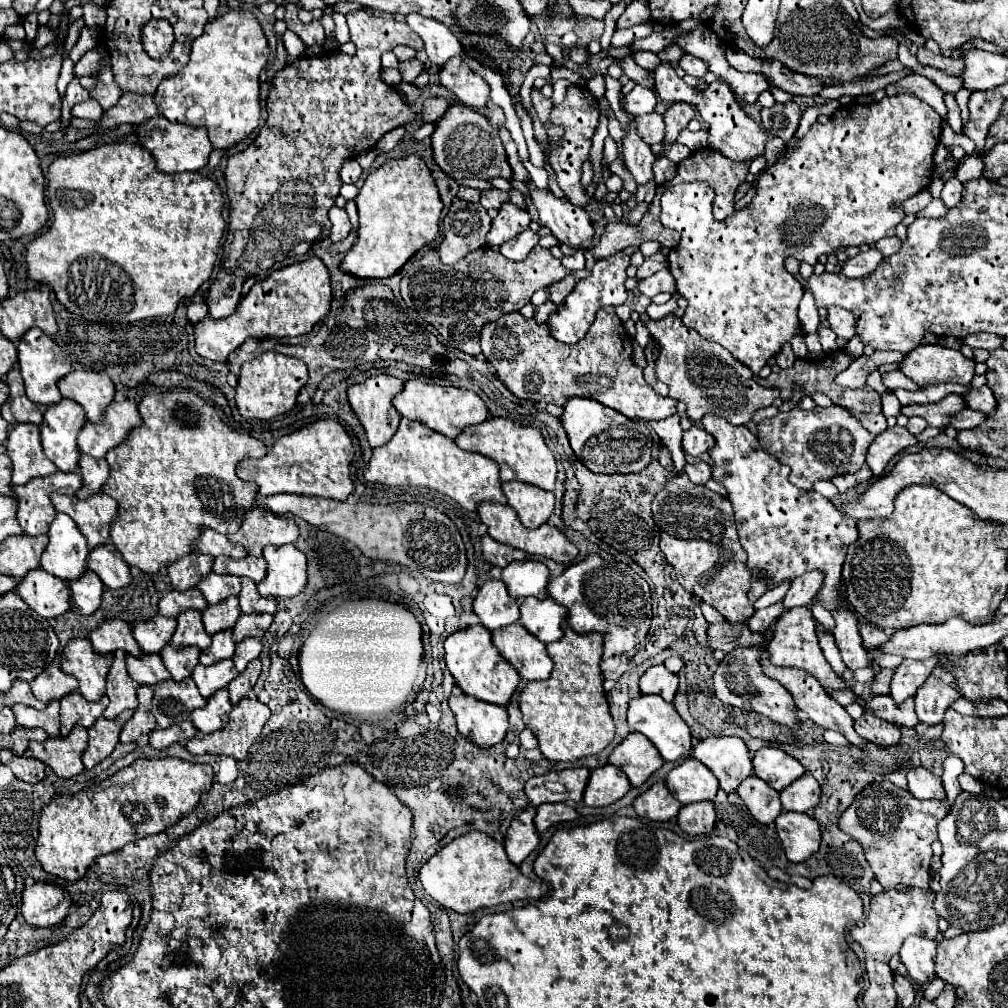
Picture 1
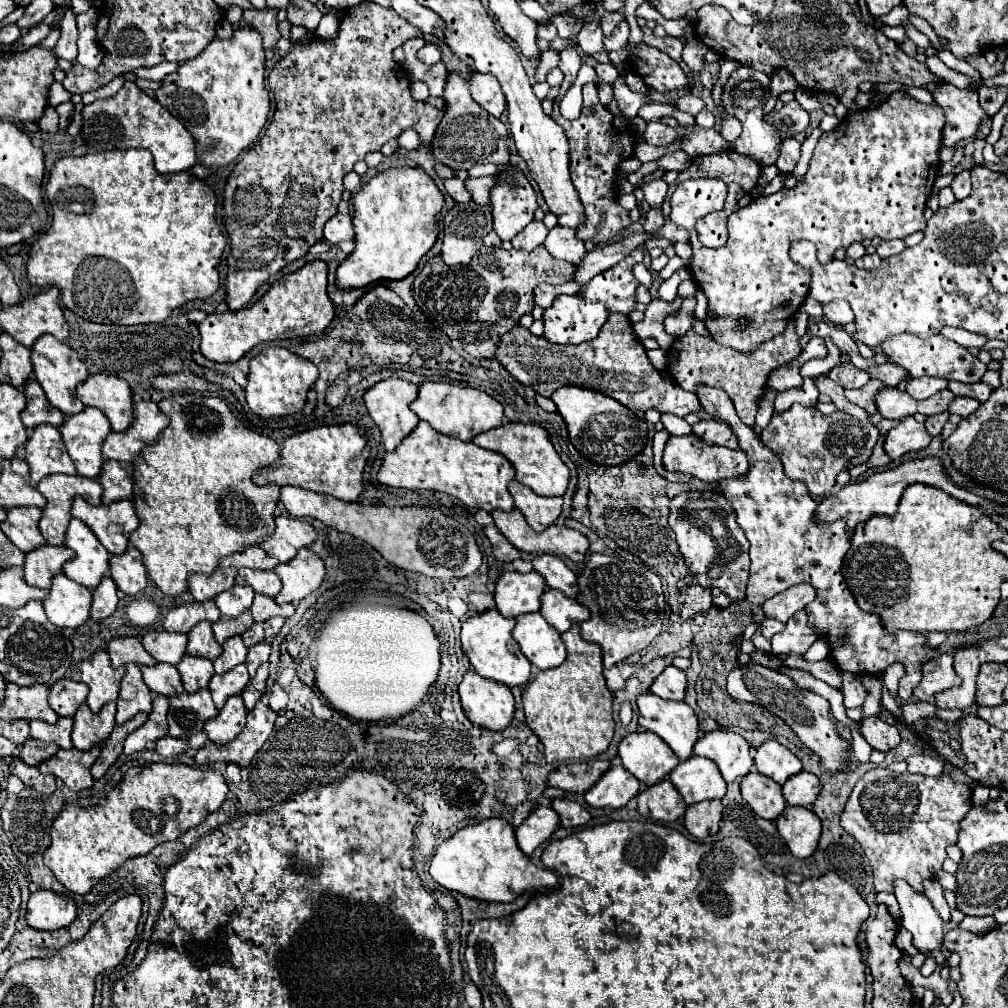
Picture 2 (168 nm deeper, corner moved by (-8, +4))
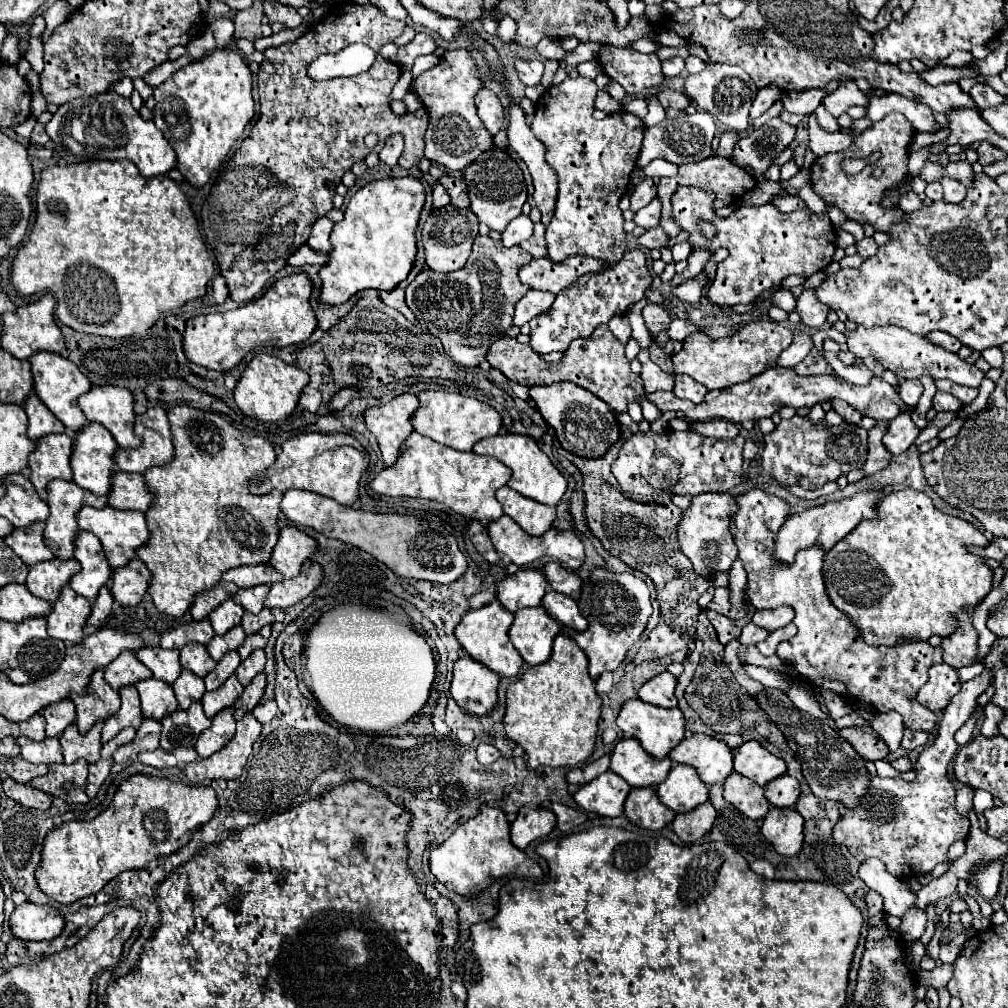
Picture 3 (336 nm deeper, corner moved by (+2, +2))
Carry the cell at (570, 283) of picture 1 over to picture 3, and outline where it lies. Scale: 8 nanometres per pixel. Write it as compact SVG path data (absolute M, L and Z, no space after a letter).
M527 291L527 295L515 305L515 319L513 323L517 327L521 327L523 323L531 321L531 317L535 315L543 315L551 309L551 303L553 303L555 295L553 293L547 293L547 291Z

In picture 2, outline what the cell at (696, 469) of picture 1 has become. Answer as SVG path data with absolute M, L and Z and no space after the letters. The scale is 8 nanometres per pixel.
M691 433L691 435L681 435L681 437L671 435L667 439L665 451L663 451L663 467L667 471L687 473L705 483L713 483L713 481L723 481L723 479L731 479L731 477L741 477L741 473L745 473L749 469L749 461L747 461L745 451L741 451L741 449L709 445Z

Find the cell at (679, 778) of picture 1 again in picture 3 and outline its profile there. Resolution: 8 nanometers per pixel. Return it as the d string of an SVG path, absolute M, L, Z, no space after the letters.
M673 765L671 773L657 787L661 803L665 803L675 813L687 813L697 805L709 801L709 787L699 779L695 767Z

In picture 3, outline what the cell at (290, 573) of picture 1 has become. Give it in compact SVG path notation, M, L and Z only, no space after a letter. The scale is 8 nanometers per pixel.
M305 561L301 567L301 573L291 579L283 579L279 583L271 585L271 591L265 599L265 607L279 607L287 609L295 605L297 601L305 599L311 591L319 587L323 579L323 569L315 561Z

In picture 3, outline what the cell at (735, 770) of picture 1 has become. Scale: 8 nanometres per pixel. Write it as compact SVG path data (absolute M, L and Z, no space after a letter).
M705 733L687 735L669 755L675 763L691 765L699 771L699 777L711 783L723 783L733 773L733 751L725 741L709 737Z

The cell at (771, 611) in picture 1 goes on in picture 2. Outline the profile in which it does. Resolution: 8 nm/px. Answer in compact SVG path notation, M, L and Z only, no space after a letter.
M763 619L761 621L761 631L763 631L763 637L765 639L771 639L775 633L779 633L785 625L781 621L775 621L775 619Z

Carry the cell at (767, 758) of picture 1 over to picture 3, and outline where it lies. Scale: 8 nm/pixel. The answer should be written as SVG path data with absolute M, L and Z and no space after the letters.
M747 741L735 751L733 769L751 781L757 781L761 787L769 781L787 773L787 763L767 751L759 741Z

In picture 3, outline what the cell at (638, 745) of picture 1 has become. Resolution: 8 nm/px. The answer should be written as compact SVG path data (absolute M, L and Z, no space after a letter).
M637 739L617 741L611 753L611 771L623 777L631 787L657 787L671 769L671 759L657 759L641 749Z

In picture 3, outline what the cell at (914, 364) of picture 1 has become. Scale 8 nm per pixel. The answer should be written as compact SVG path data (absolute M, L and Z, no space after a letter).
M857 327L855 333L847 333L847 347L855 357L875 357L885 369L893 371L897 377L903 379L917 379L921 375L929 375L933 379L949 379L957 385L967 387L979 387L981 379L985 377L983 371L979 371L975 365L963 361L957 353L947 353L945 349L939 349L939 345L933 345L923 335L913 335L907 329L899 327L875 327L875 329L863 329Z

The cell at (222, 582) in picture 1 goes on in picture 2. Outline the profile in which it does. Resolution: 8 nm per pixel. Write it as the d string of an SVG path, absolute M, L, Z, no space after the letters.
M235 585L229 591L223 591L221 595L217 595L215 603L221 611L223 617L227 619L235 619L237 615L241 615L243 611L247 611L253 603L253 589L247 585Z

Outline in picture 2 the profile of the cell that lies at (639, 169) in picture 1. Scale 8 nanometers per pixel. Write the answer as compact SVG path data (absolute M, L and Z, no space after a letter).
M655 179L655 181L651 181L643 187L643 193L645 193L645 199L647 199L649 207L661 209L661 205L665 201L665 195L667 195L667 183L661 181L661 179Z

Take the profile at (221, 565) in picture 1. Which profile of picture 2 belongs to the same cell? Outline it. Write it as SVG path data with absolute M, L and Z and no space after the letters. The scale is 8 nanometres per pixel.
M239 569L239 575L237 575L235 583L237 585L249 585L249 587L253 587L255 593L261 593L261 595L267 595L267 597L273 597L273 599L281 591L281 581L279 581L275 571Z

